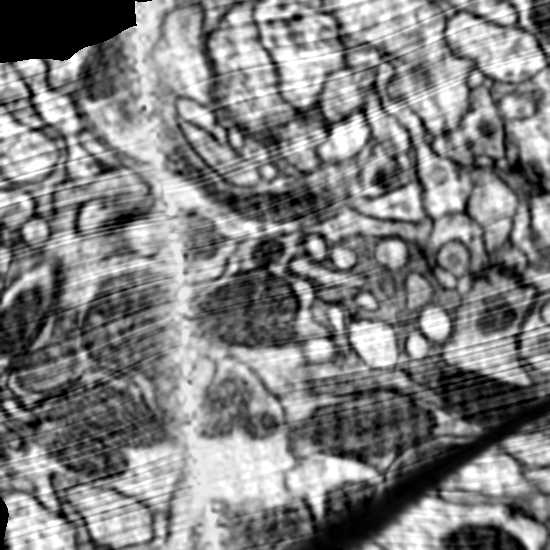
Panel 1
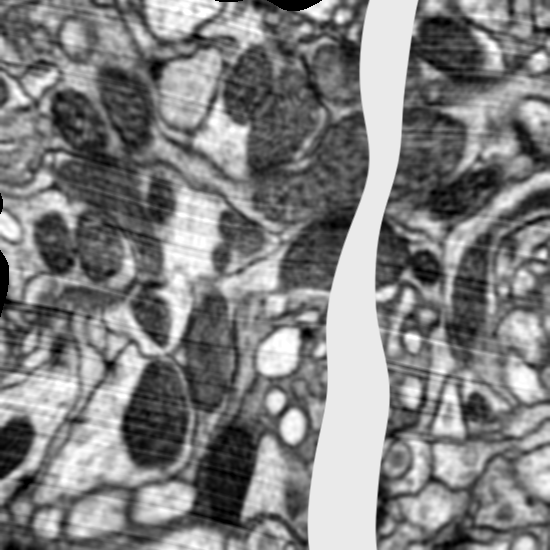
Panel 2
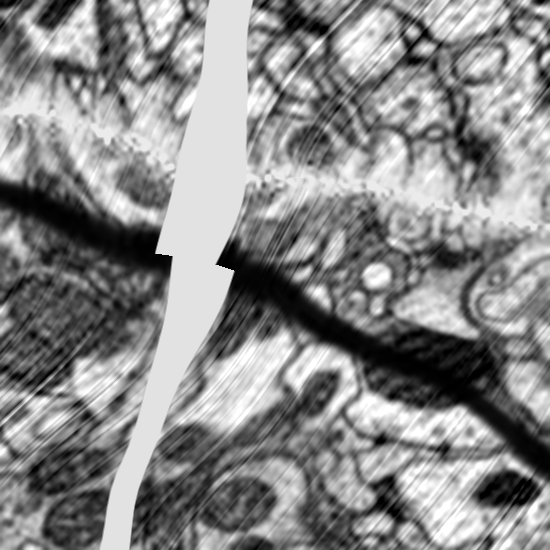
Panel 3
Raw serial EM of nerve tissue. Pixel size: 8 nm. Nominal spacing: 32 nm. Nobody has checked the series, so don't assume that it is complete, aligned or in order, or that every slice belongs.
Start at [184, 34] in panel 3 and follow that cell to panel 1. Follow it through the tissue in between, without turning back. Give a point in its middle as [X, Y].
[347, 93]

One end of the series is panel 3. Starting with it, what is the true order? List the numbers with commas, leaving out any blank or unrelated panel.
3, 2, 1

